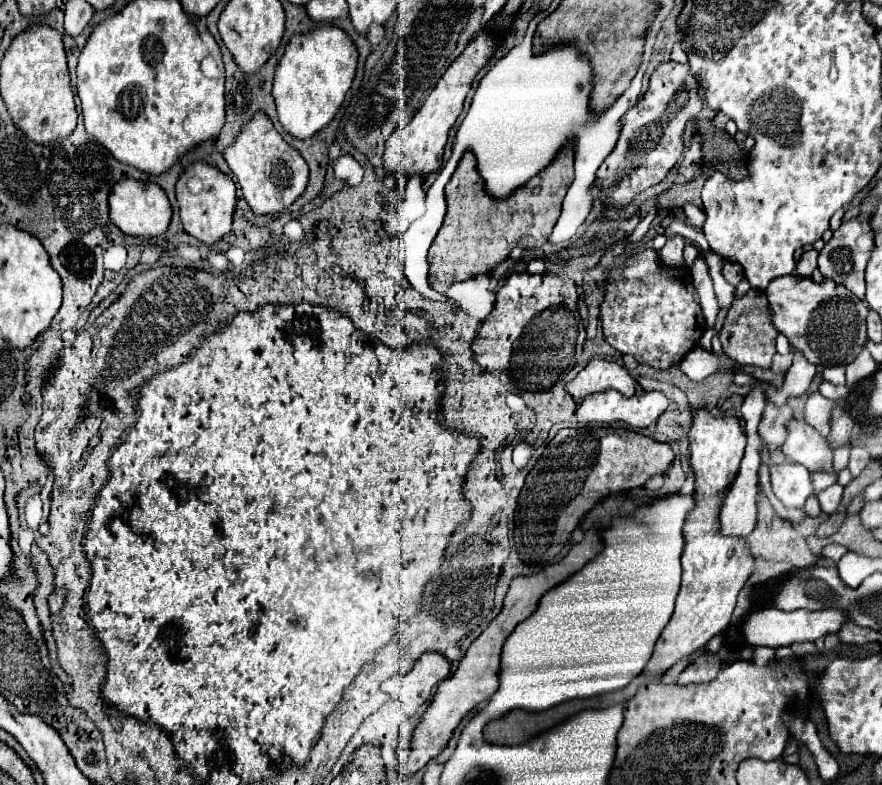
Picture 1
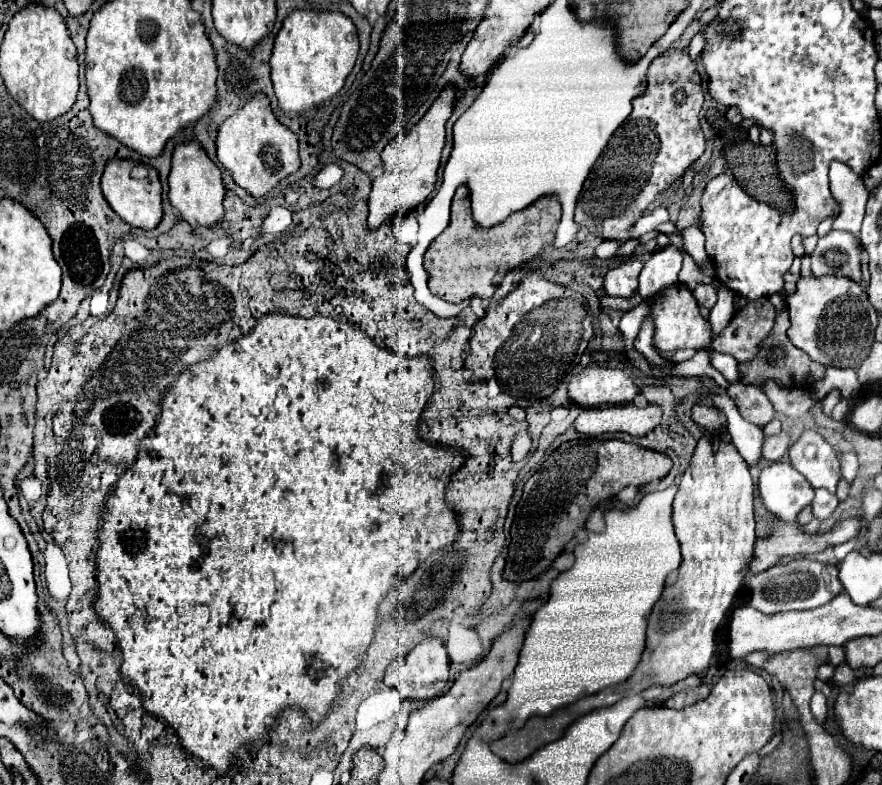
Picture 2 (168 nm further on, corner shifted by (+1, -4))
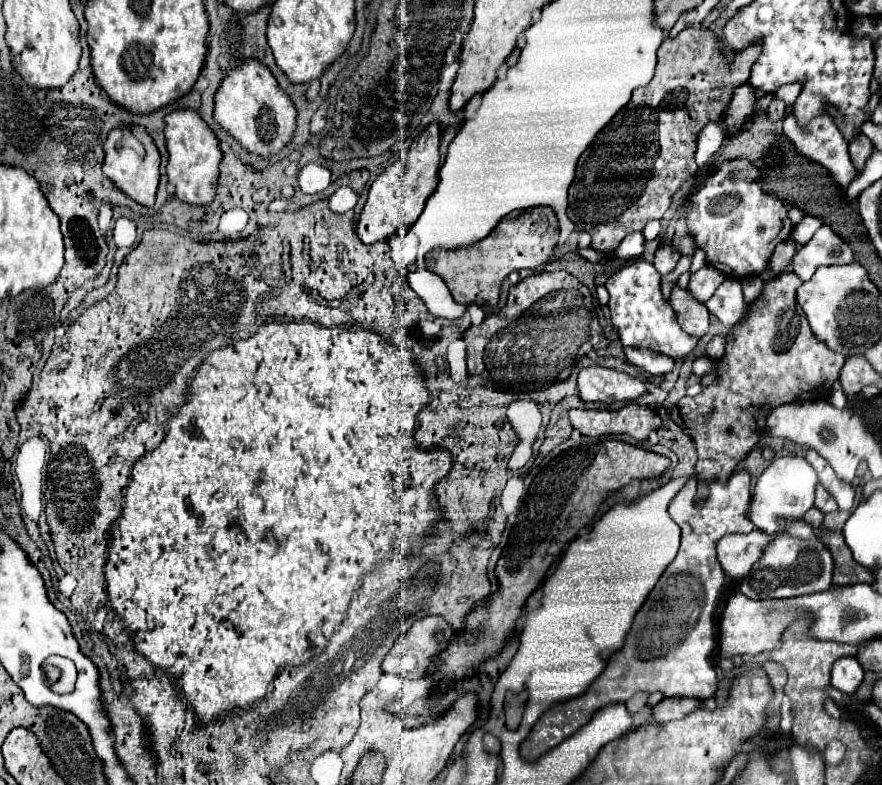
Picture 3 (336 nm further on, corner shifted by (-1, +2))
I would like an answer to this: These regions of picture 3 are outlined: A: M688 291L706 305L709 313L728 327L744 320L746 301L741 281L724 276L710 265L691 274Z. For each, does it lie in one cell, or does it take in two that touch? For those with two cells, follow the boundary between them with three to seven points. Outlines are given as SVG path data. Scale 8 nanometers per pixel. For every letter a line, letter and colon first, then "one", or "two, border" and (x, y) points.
A: two, border (727, 277), (713, 291), (705, 303)

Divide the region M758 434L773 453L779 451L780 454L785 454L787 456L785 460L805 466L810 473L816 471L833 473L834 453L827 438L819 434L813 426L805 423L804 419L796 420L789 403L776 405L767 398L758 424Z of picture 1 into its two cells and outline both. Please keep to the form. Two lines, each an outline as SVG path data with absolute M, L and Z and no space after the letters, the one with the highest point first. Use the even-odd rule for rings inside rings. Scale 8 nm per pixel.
M768 398L765 400L758 424L758 434L773 453L783 447L787 435L787 423L792 417L792 409L789 407L789 403L776 405Z
M795 417L788 420L787 435L783 447L779 449L780 454L783 453L787 458L785 460L801 464L811 472L824 471L833 473L833 457L834 453L828 444L828 440L824 435L819 434L813 426L805 423L804 419L796 420Z

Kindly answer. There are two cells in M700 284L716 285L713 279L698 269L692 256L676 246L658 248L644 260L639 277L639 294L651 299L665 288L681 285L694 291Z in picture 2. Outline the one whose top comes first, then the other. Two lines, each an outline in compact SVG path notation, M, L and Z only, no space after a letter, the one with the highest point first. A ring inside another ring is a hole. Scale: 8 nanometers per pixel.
M668 245L658 248L644 260L639 277L639 294L651 299L665 288L679 285L679 273L683 264L683 250Z
M683 253L683 264L679 273L679 285L685 286L690 291L694 291L700 284L716 285L713 279L706 276L701 269L698 269L690 254Z

